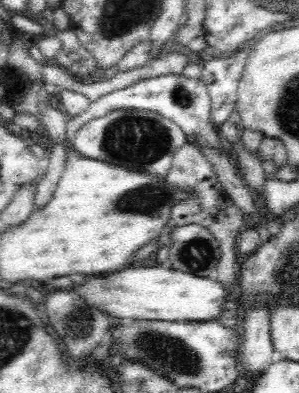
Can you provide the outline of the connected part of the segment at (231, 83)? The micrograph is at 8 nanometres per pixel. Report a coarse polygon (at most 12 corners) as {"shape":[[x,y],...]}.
{"shape":[[254,45],[204,58],[202,79],[215,128],[236,110],[238,84]]}

